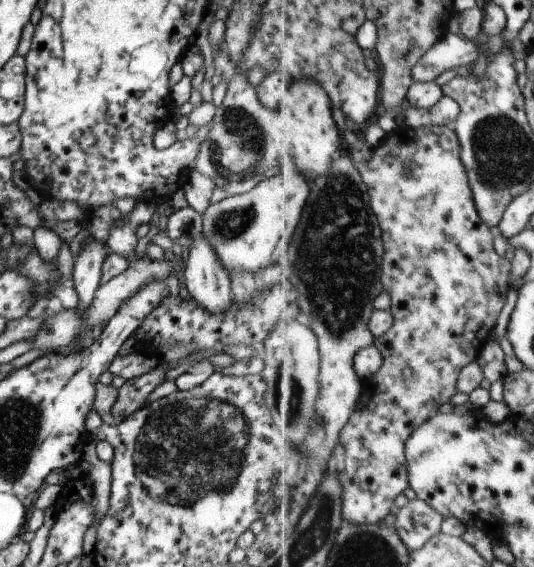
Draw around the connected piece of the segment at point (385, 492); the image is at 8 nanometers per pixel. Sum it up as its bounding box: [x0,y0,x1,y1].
[333,126,514,525]

